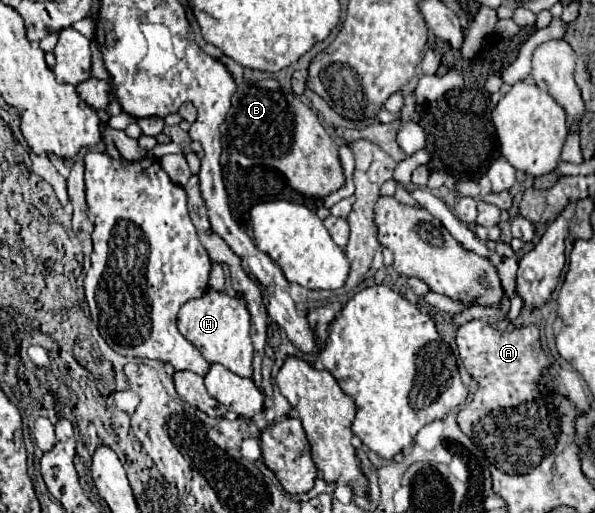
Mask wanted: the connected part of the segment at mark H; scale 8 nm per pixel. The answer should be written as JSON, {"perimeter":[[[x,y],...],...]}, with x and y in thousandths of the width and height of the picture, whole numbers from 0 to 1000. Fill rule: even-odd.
{"perimeter":[[[348,563],[338,583],[314,587],[297,618],[301,649],[324,669],[348,708],[371,708],[385,723],[402,735],[422,735],[425,727],[425,673],[422,673],[422,618],[412,591],[398,579],[385,579],[382,571]]]}

